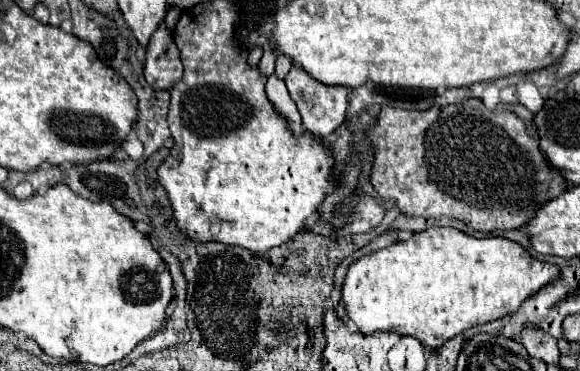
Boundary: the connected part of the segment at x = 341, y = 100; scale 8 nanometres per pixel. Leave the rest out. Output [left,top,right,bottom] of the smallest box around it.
[285,66,347,140]

